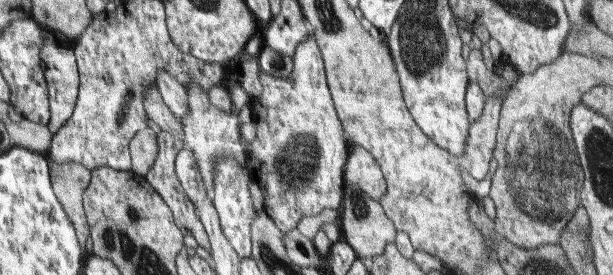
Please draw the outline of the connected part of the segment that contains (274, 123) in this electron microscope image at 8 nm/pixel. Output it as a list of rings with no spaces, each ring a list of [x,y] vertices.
[[[315,36],[300,42],[292,58],[293,72],[288,79],[276,78],[259,69],[262,94],[260,98],[253,98],[252,101],[256,139],[250,144],[252,148],[246,151],[245,163],[251,180],[261,188],[265,213],[283,234],[290,229],[296,229],[303,216],[316,216],[326,208],[340,209],[346,185],[343,174],[348,156],[344,128],[327,85],[324,62]]]

